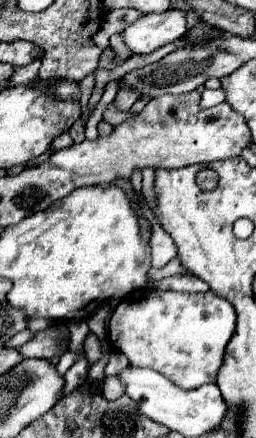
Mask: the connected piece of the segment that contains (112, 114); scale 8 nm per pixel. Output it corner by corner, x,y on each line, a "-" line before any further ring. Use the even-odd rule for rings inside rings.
112,102
112,104
108,104
108,106
106,106
106,110
104,110
104,114
102,114
102,118
104,118
108,124
112,124
112,126
122,124
122,120
128,120
130,116
134,116
134,112
132,112
132,110
128,110
128,112
118,110
118,108
114,106
114,102

